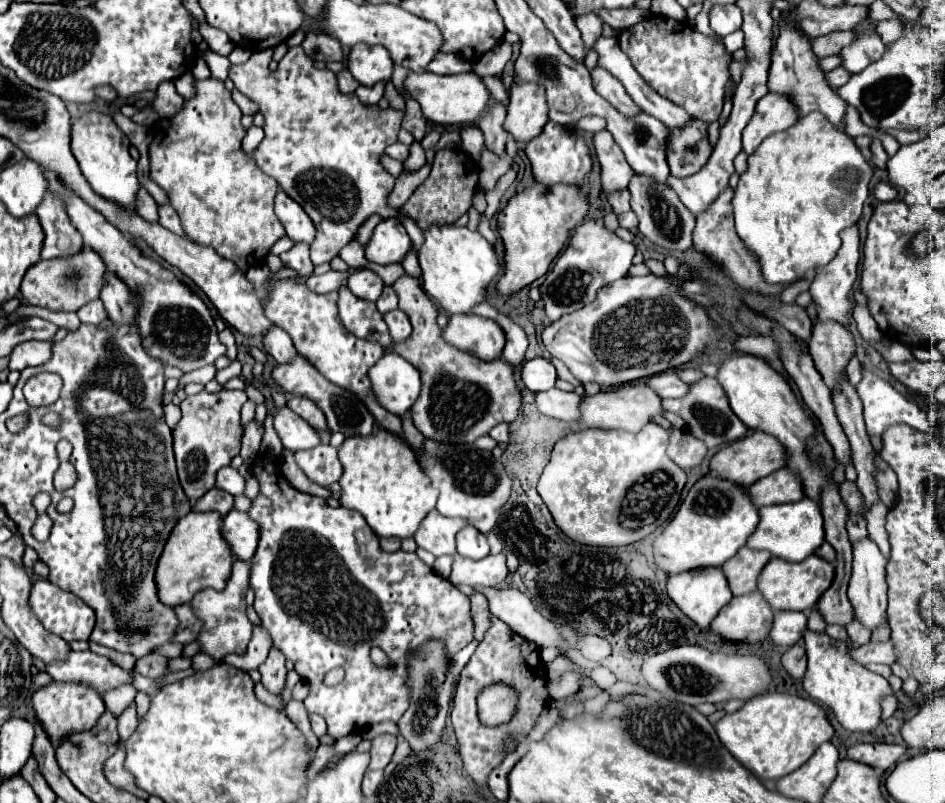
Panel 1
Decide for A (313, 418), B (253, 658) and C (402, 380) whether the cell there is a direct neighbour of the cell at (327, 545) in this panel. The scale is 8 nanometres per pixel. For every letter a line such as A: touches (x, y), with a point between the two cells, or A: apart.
A: apart
B: touches (267, 634)
C: apart

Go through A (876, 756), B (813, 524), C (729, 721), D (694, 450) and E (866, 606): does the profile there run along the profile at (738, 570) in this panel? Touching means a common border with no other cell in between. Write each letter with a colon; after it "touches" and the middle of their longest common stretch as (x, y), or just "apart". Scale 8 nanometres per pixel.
A: apart
B: touches (759, 549)
C: apart
D: apart
E: apart

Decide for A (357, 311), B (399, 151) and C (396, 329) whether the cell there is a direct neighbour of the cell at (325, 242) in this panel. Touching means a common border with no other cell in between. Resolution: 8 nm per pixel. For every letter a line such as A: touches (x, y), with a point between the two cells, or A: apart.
A: apart
B: touches (390, 145)
C: apart

